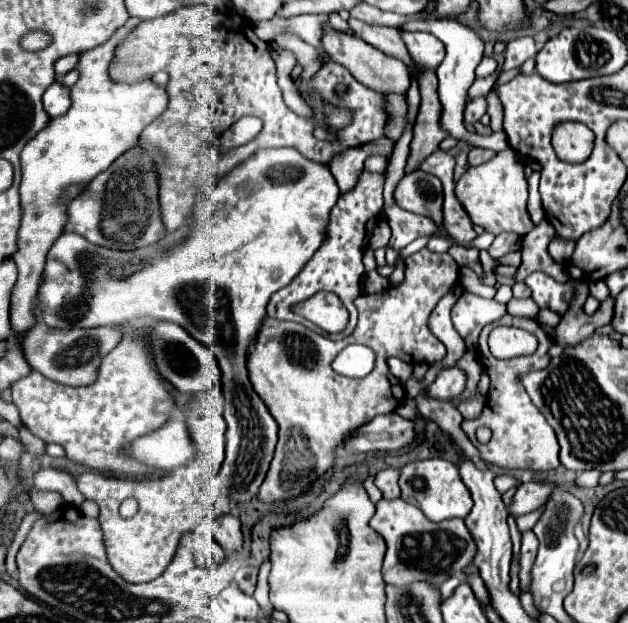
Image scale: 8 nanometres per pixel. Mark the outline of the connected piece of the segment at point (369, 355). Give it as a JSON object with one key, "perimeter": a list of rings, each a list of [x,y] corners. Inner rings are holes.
{"perimeter":[[[360,344],[348,345],[332,363],[333,369],[349,378],[363,378],[374,367],[375,353]]]}

